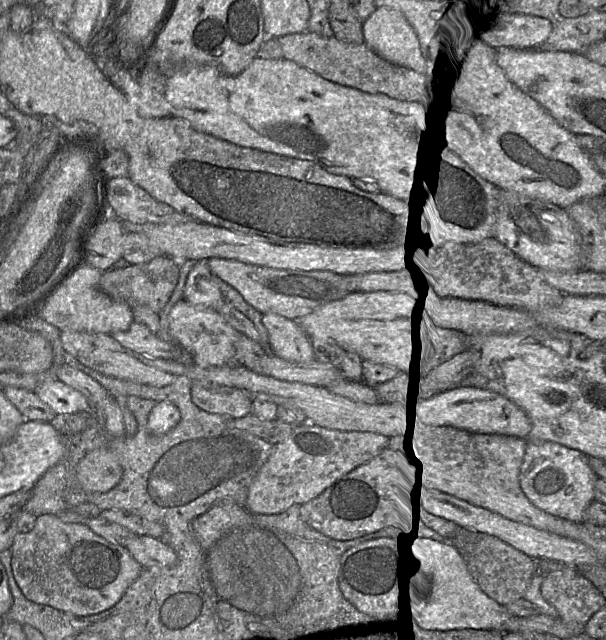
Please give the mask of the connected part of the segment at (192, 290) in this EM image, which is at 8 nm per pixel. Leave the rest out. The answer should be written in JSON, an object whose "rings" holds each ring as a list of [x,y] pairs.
{"rings":[[[208,260],[196,261],[187,277],[182,300],[195,306],[216,309],[224,300],[216,278],[209,268]]]}

